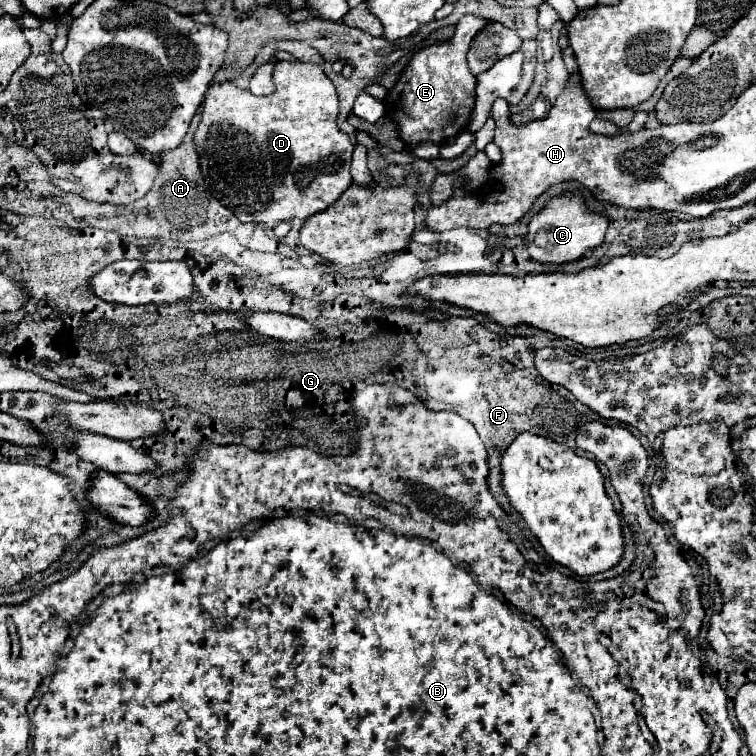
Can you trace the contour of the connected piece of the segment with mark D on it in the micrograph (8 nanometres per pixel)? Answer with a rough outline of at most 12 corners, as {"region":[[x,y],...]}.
{"region":[[315,62],[271,96],[213,84],[193,134],[209,192],[271,228],[353,182]]}

